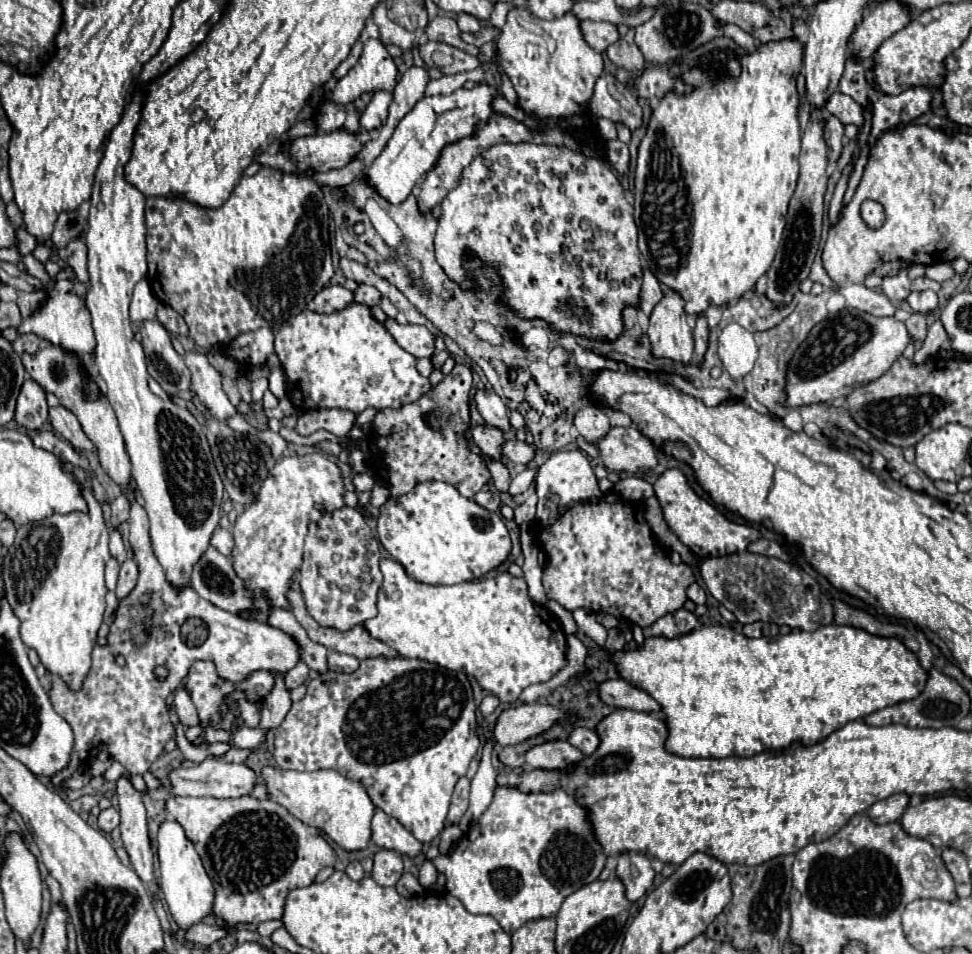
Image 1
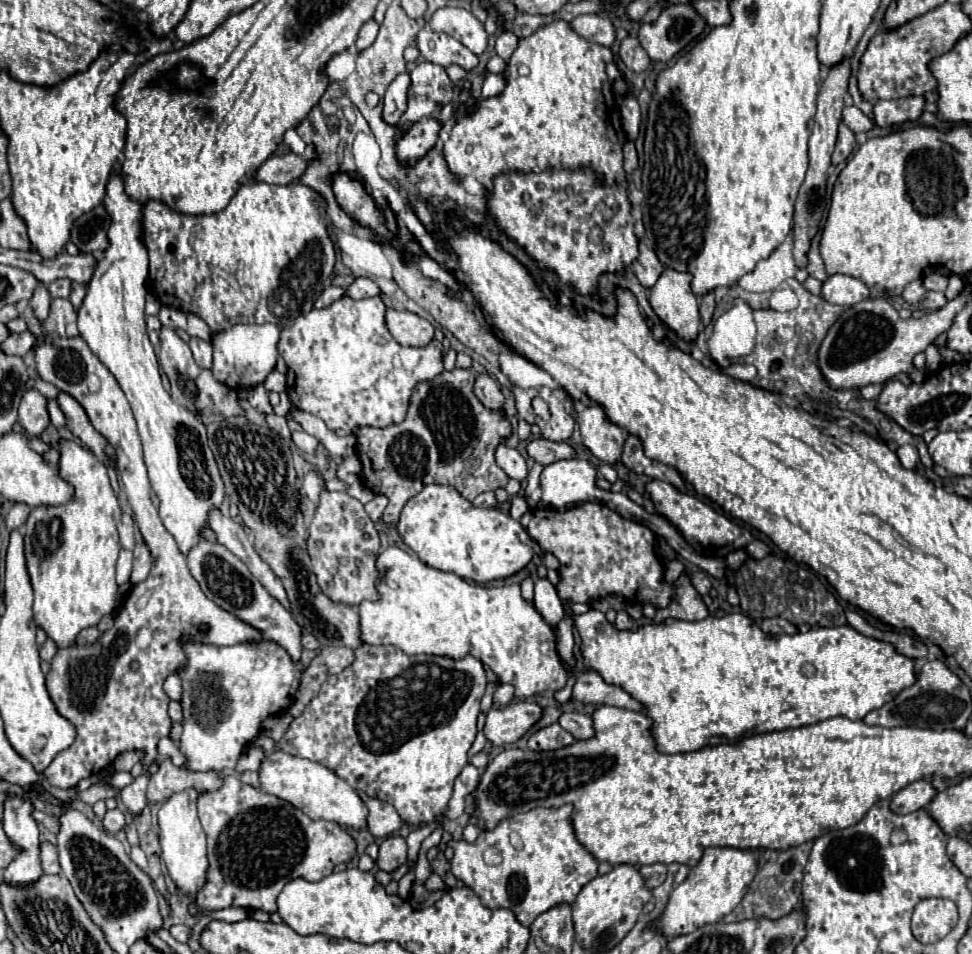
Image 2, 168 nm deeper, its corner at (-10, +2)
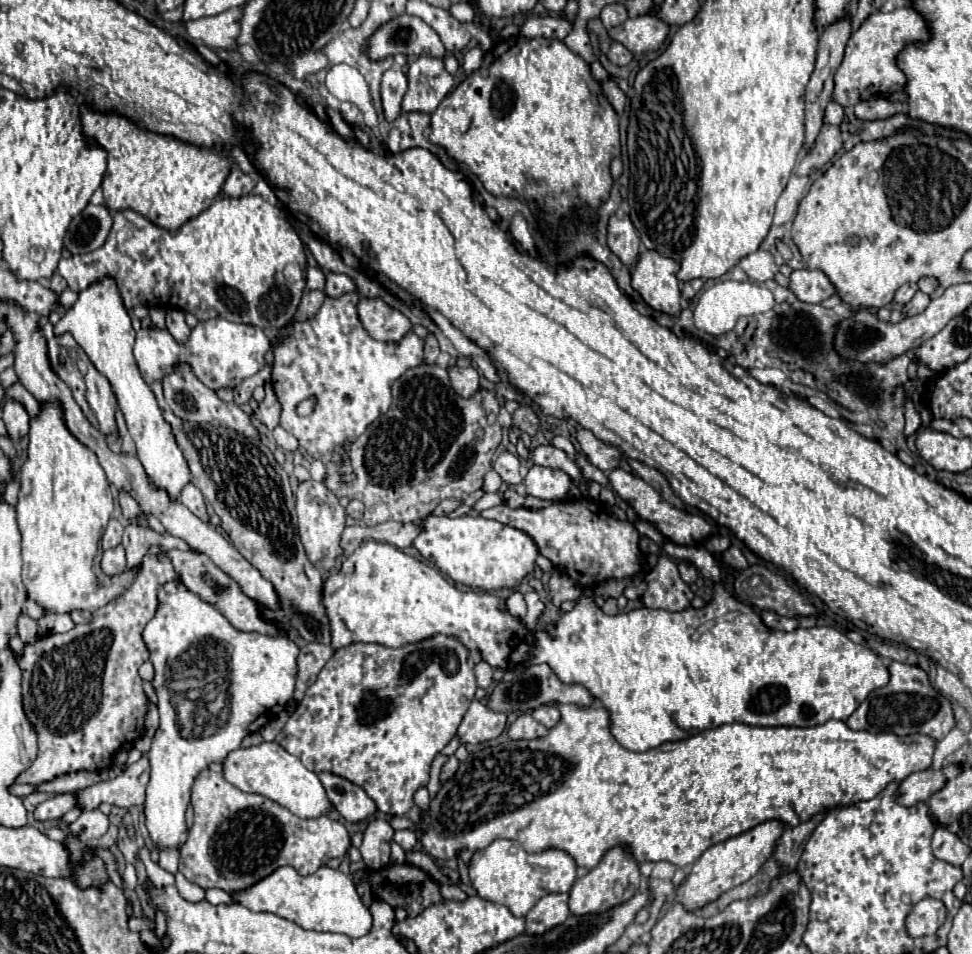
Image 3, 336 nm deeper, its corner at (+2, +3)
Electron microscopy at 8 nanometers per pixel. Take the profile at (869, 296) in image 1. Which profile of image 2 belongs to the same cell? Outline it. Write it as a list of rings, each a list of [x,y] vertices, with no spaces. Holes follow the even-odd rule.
[[[834,274],[824,282],[822,298],[832,304],[850,304],[852,306],[862,300],[868,300],[870,288],[866,288],[866,284],[862,284],[862,280],[858,278]]]

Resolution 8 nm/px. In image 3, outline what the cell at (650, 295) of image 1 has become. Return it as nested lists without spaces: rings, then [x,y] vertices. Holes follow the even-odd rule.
[[[616,215],[610,217],[608,221],[608,247],[614,255],[622,259],[626,267],[634,265],[638,255],[640,255],[640,237],[630,221],[630,217],[618,219]]]

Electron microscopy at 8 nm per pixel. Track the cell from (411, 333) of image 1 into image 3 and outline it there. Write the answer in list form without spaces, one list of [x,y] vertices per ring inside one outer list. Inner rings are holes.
[[[360,299],[358,317],[368,335],[376,341],[400,341],[412,329],[408,317],[386,305],[382,299]]]

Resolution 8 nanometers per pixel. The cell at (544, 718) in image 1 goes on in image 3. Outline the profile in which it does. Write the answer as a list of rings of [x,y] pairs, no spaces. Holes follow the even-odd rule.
[[[474,699],[456,731],[456,737],[462,743],[482,743],[496,739],[502,733],[504,725],[506,725],[504,713],[494,713],[482,701]]]

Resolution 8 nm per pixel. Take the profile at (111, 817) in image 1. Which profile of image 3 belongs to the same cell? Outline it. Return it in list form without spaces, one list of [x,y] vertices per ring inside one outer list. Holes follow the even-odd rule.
[[[100,809],[82,811],[80,817],[70,823],[70,833],[84,843],[92,843],[92,839],[100,839],[108,831],[108,825],[108,817]]]

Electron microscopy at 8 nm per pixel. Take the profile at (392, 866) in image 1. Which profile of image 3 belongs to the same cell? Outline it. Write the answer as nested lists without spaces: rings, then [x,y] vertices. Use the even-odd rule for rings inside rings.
[[[374,819],[364,831],[364,841],[360,845],[362,859],[368,869],[382,869],[390,863],[390,839],[394,829],[386,819]]]

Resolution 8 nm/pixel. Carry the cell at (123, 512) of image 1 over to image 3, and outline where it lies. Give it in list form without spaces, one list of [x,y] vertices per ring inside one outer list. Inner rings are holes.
[[[110,519],[108,527],[106,527],[104,535],[102,535],[102,549],[106,551],[106,549],[116,547],[116,545],[122,541],[122,531],[124,531],[122,523],[116,521],[116,519]]]

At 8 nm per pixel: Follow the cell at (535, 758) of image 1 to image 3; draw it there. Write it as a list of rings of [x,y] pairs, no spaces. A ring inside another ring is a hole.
[[[528,713],[520,715],[508,729],[510,739],[538,739],[538,737],[544,737],[546,733],[548,733],[548,729],[542,723],[538,723],[536,719],[532,719],[532,715],[528,715]]]

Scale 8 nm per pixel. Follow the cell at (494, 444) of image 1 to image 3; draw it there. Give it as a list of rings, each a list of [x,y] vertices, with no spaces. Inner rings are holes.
[[[508,451],[498,453],[492,467],[502,477],[502,481],[508,483],[508,485],[518,485],[522,481],[522,477],[520,477],[520,461],[518,461],[516,455],[512,455]]]

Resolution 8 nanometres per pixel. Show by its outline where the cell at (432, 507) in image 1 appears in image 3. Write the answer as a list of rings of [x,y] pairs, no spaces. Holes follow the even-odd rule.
[[[428,515],[424,531],[414,539],[414,547],[454,583],[484,591],[516,589],[534,571],[538,557],[538,547],[528,533],[478,515],[452,519]]]

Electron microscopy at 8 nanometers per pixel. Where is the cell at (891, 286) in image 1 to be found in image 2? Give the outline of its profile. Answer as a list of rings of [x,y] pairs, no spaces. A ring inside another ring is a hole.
[[[912,280],[910,284],[906,284],[904,292],[902,292],[902,298],[908,302],[908,304],[918,304],[924,296],[926,288],[922,286],[922,280]]]

